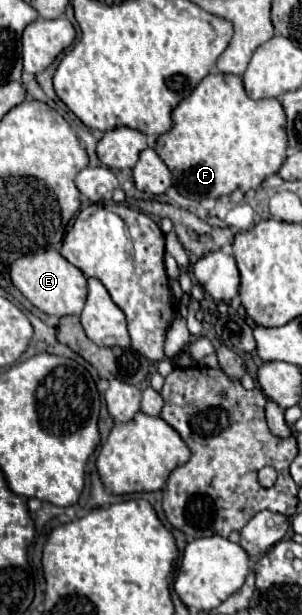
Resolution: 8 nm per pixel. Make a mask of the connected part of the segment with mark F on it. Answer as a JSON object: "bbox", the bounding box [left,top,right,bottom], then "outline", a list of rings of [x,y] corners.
{"bbox":[156,74,286,198],"outline":[[[208,74],[174,110],[172,130],[156,140],[156,154],[168,166],[172,174],[172,186],[186,198],[220,198],[234,190],[256,190],[264,178],[278,172],[286,158],[286,116],[282,104],[276,98],[252,100],[246,96],[242,78],[234,74]]]}

